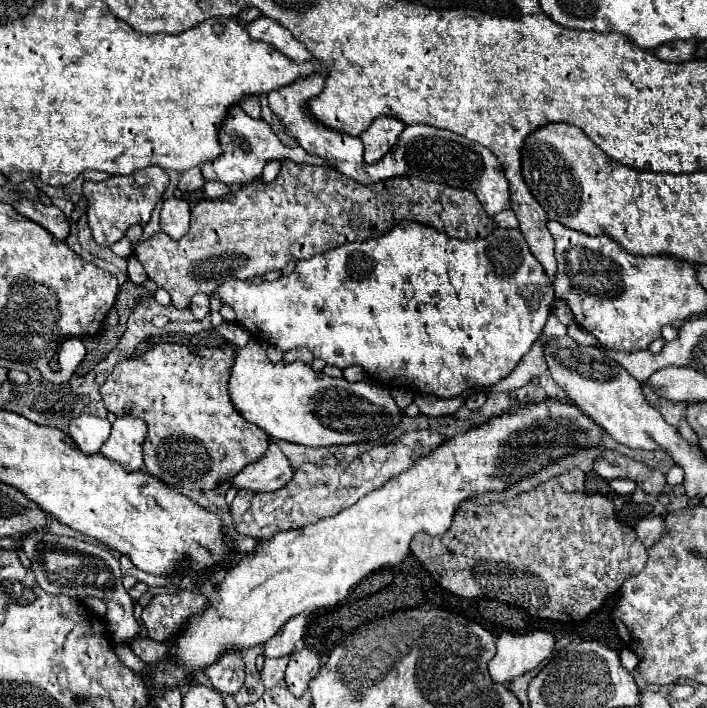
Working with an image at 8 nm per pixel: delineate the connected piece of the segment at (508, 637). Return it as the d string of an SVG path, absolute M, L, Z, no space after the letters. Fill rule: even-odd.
M532 630L524 634L502 632L496 642L496 656L490 660L488 672L494 682L508 684L520 674L534 670L554 650L556 638L546 630Z

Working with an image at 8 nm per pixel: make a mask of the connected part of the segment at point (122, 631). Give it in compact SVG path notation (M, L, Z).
M30 532L20 538L20 544L32 564L30 570L34 572L38 586L46 594L52 594L52 596L66 594L76 600L82 600L88 596L104 600L104 604L108 608L110 636L116 642L126 644L126 636L136 636L140 632L140 626L136 624L136 620L132 616L134 602L122 586L120 564L108 548L104 548L100 544L82 542L82 540L74 540L74 538L64 538L64 536L52 536L52 534L44 534L44 532Z

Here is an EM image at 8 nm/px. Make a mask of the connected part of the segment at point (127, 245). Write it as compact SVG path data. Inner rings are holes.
M124 236L122 240L118 240L116 244L112 244L112 252L120 258L128 258L132 254L132 242Z

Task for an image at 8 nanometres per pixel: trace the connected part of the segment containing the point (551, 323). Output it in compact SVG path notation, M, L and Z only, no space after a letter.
M550 314L550 318L548 318L546 326L544 326L544 332L542 332L540 340L542 340L544 336L564 336L564 334L568 334L568 326L560 324L560 322L556 320L556 316L552 316L552 314Z

